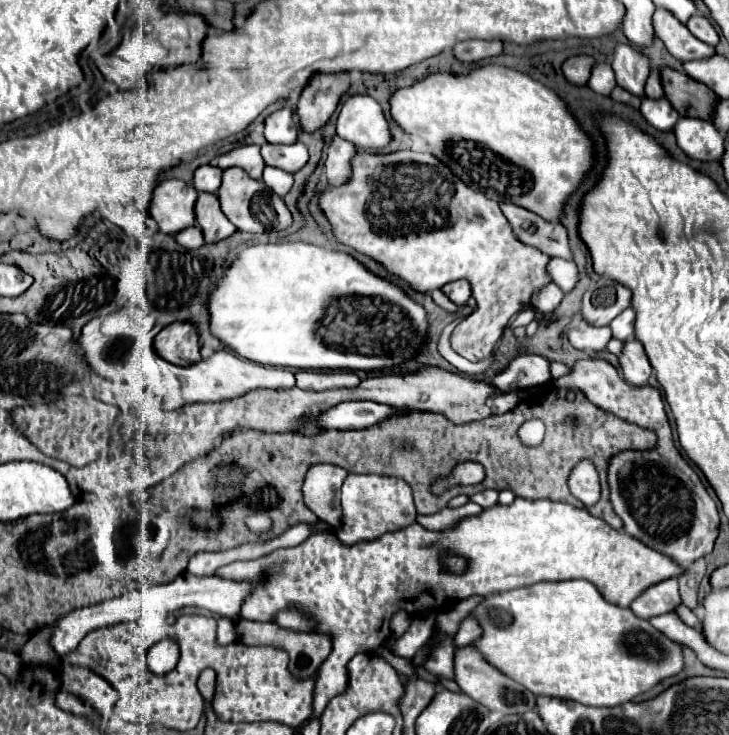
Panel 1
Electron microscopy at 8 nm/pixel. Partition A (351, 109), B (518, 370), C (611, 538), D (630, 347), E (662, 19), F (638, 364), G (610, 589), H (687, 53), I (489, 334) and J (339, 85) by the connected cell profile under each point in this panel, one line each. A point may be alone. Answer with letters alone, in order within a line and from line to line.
A
B
C G
D F
E H
I
J

